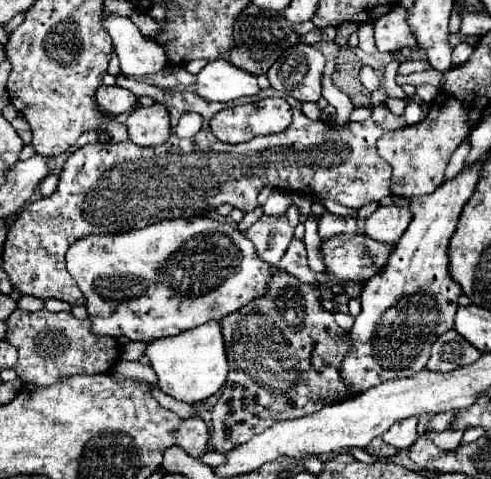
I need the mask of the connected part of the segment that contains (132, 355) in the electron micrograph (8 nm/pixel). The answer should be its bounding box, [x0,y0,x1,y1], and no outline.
[121,342,147,360]

